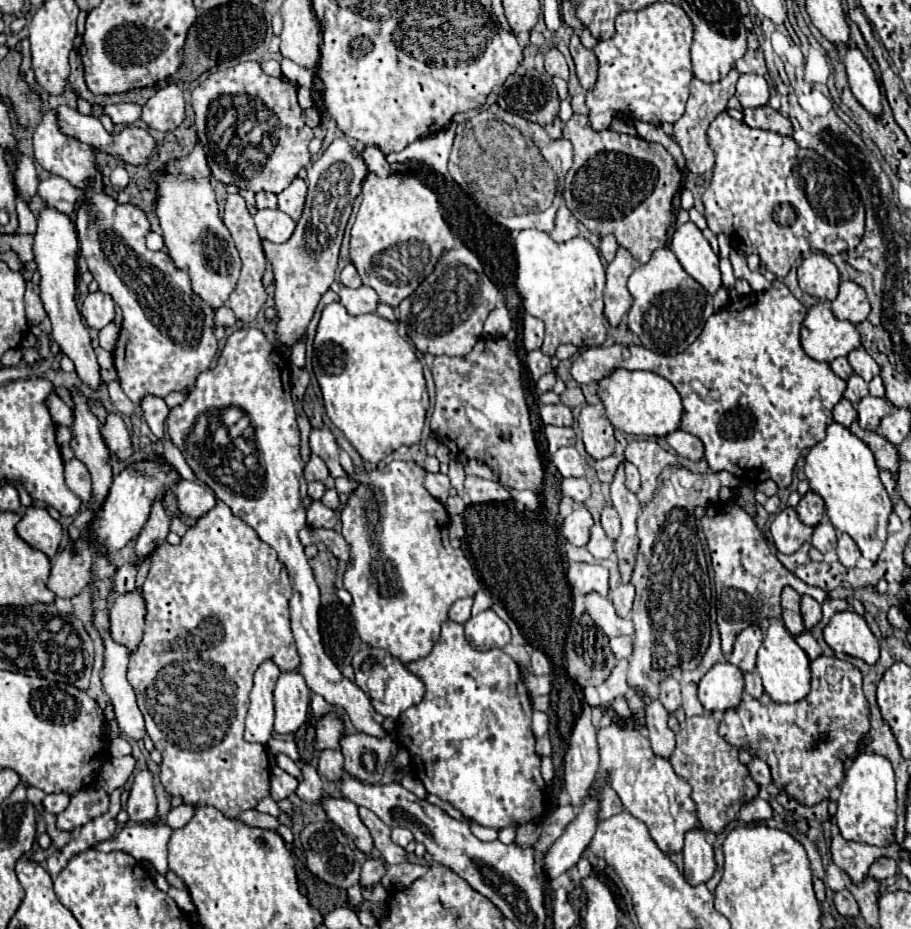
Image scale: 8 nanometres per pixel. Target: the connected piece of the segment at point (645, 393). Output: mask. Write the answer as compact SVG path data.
M614 369L608 377L596 383L596 395L604 405L604 417L620 431L628 435L664 437L680 427L682 403L680 395L670 381L652 371L628 371Z

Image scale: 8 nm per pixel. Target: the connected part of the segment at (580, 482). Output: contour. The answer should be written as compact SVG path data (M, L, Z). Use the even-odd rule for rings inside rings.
M584 477L578 479L562 479L560 483L560 491L568 497L572 497L578 503L584 503L590 497L590 485Z

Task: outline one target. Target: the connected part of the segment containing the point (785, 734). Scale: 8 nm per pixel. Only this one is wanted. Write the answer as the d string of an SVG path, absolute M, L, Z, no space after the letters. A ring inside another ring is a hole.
M824 655L814 659L810 667L812 691L802 701L794 705L780 705L772 701L766 693L760 699L744 693L740 707L726 711L720 721L720 735L736 749L746 749L752 757L766 761L772 769L774 785L804 805L820 803L828 797L828 791L832 787L838 787L842 783L846 759L856 753L860 739L870 729L870 709L862 693L862 673L848 661Z

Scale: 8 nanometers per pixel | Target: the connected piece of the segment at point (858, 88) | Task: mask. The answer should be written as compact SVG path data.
M854 43L846 45L844 65L846 65L846 73L848 73L848 81L850 81L850 89L852 89L854 97L870 113L880 115L882 113L880 87L876 83L876 77L874 77L874 71L872 71L870 63L866 61L864 53Z

